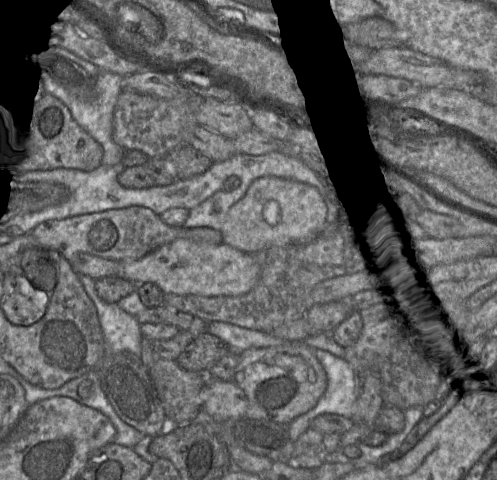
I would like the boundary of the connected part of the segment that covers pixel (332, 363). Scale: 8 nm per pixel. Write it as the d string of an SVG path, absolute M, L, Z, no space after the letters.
M310 348L326 373L327 388L311 410L286 425L294 443L319 415L337 414L351 419L355 413L355 374L352 366L327 351Z

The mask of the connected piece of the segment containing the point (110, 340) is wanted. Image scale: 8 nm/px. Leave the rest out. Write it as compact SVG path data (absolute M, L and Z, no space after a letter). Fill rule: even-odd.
M79 274L79 280L96 307L106 350L113 354L128 352L141 358L143 336L136 317L121 309L117 303L102 300L95 290L95 280L90 276Z

